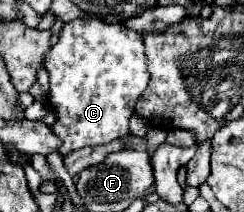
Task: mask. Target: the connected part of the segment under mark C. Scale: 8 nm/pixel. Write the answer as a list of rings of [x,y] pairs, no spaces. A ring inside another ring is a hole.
[[[93,17],[75,19],[71,23],[65,23],[65,27],[61,29],[57,45],[53,45],[47,55],[45,69],[51,83],[49,105],[57,113],[57,123],[51,129],[63,141],[59,149],[61,155],[87,145],[103,145],[129,133],[129,117],[135,111],[137,99],[149,83],[147,55],[141,33],[127,29],[123,23],[105,23],[103,19]]]

